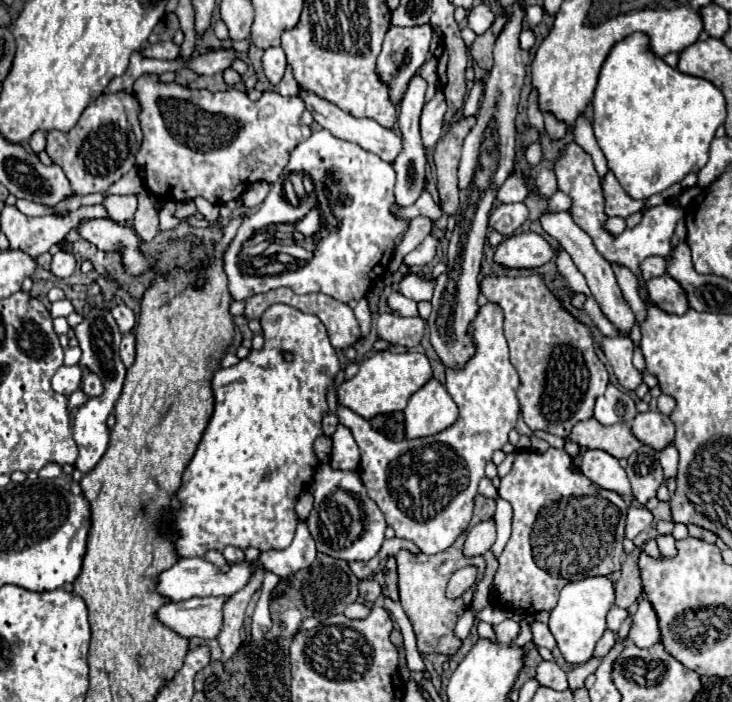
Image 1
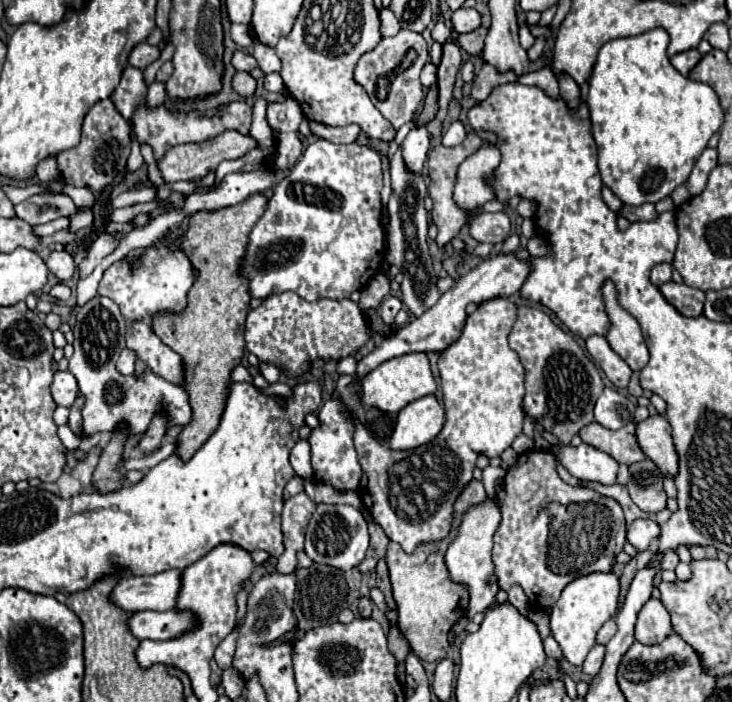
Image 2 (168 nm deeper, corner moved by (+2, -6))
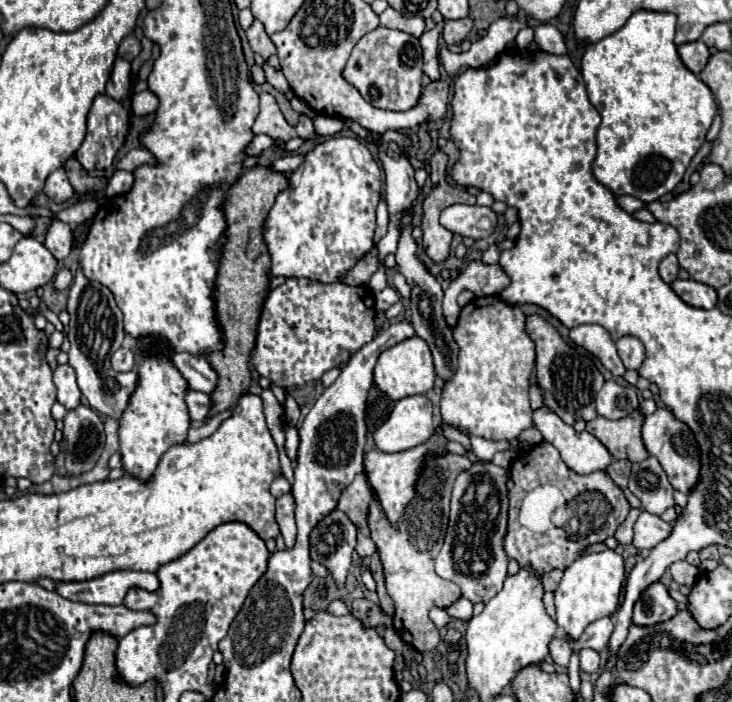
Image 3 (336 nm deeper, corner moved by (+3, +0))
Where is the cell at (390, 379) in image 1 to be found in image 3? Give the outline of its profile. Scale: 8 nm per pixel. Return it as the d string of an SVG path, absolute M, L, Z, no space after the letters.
M413 335L383 351L375 365L375 385L395 401L417 393L427 393L429 389L433 389L433 381L435 381L435 369L431 351L429 345L419 335Z

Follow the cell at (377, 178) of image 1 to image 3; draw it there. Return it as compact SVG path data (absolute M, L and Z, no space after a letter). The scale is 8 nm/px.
M331 137L315 145L269 211L265 243L271 253L271 277L339 281L373 247L379 199L381 169L365 143L355 137Z

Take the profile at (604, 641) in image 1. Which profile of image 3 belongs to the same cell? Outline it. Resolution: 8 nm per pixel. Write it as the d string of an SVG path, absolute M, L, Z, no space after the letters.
M581 651L581 671L585 673L595 673L599 669L599 655L595 651Z

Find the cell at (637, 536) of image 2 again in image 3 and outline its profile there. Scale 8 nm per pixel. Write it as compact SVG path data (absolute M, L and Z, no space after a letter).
M641 511L637 523L635 523L635 539L633 545L639 549L653 549L657 543L667 539L671 535L673 525L665 523L661 517L651 515L647 511Z

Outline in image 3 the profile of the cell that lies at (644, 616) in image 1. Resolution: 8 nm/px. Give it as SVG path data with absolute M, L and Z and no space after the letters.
M661 581L651 583L639 597L633 609L633 623L653 625L669 621L677 613L677 603Z

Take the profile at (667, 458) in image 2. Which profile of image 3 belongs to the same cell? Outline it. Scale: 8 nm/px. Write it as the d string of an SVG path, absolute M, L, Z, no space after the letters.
M657 409L653 415L645 417L643 423L643 443L647 447L647 451L657 457L657 461L661 463L661 467L665 469L669 483L681 491L681 493L691 493L691 489L697 485L699 481L699 445L695 441L693 431L689 429L687 423L679 421L669 409Z

